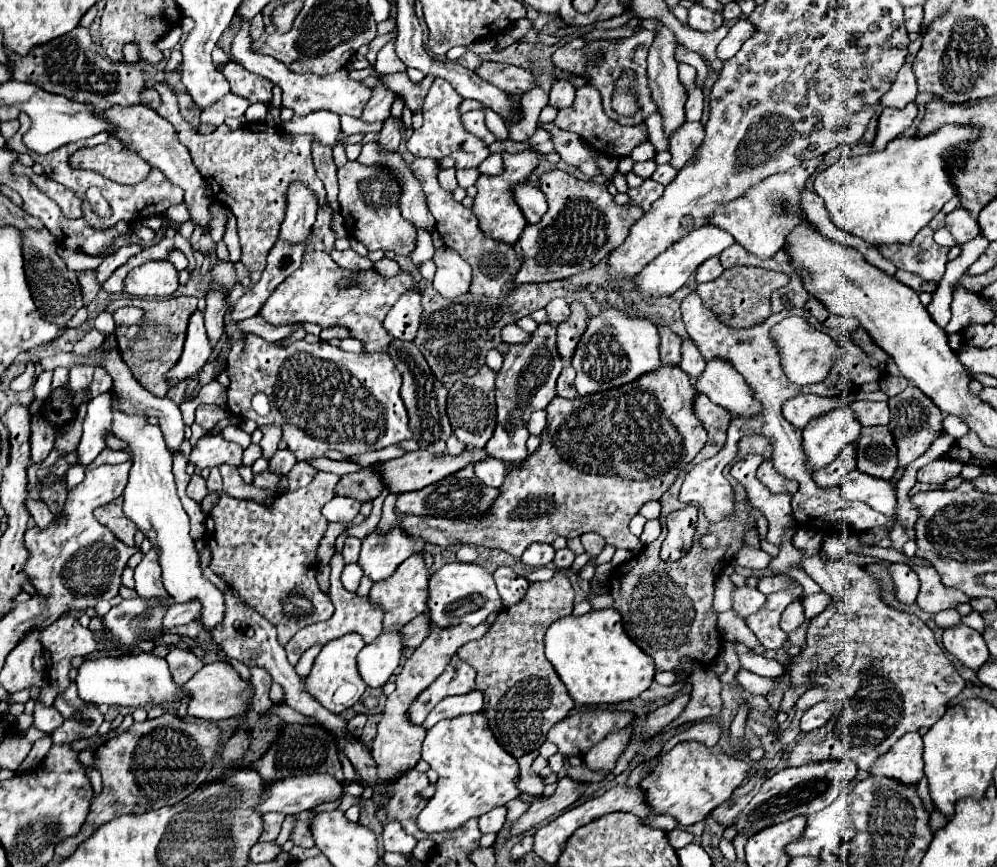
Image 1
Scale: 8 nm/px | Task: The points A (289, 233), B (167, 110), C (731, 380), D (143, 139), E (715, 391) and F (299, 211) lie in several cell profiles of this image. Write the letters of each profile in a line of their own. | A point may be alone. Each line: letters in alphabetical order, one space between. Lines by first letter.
A F
B
C E
D

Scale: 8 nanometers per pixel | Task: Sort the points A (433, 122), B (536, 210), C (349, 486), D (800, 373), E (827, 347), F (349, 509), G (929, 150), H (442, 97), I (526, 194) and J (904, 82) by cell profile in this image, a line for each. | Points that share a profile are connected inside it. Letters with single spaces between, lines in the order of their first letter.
A H
B I
C
D E
F
G
J

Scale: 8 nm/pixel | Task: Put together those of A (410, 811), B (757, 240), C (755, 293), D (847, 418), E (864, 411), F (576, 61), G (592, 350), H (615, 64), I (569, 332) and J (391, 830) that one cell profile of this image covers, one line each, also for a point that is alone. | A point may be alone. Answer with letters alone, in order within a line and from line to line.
A
B
C
D
E
F H
G
I
J

